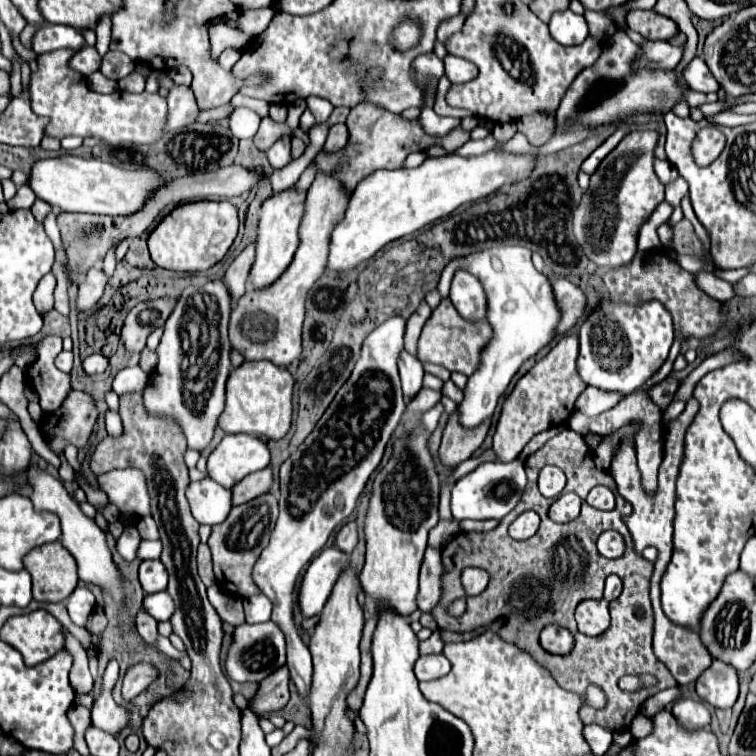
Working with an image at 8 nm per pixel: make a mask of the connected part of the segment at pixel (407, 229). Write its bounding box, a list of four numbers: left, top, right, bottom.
[326,151,534,273]

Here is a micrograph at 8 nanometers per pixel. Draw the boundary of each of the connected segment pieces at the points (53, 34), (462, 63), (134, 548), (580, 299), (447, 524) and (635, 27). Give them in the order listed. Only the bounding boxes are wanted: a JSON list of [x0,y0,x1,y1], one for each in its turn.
[[32,25,86,53],[444,55,478,83],[118,529,142,561],[552,279,586,335],[428,521,458,549],[626,11,678,39]]

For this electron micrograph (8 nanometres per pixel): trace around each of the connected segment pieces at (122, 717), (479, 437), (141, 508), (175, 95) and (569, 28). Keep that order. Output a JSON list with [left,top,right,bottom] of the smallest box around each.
[[92,659,128,735],[438,415,490,469],[98,469,150,519],[164,87,198,133],[550,9,588,45]]

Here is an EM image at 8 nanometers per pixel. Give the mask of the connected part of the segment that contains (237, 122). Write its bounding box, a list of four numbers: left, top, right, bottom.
[230,107,260,139]

